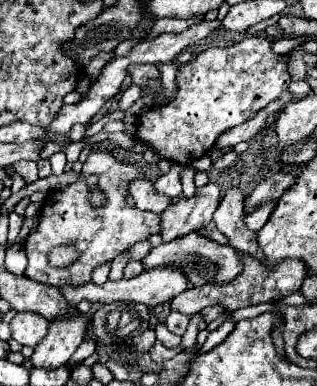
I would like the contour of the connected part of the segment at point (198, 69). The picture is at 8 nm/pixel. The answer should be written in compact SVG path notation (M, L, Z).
M263 35L247 37L231 47L205 49L193 61L181 65L177 71L177 83L179 83L177 97L163 107L147 109L137 119L137 139L141 139L143 143L149 143L159 157L169 159L173 163L181 163L181 165L185 163L191 165L195 159L211 151L217 137L223 131L245 123L267 103L279 99L279 95L289 87L289 57L273 53L271 43L273 41Z

